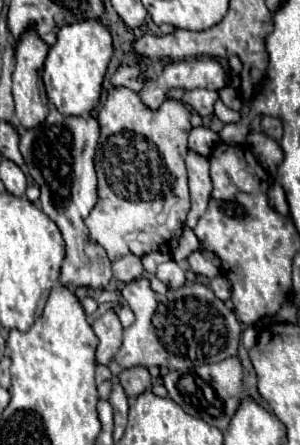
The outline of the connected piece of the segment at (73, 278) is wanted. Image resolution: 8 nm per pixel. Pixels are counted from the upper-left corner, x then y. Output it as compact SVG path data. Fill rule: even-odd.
M54 107L44 123L24 131L20 137L20 153L30 177L40 185L40 209L58 225L66 243L66 257L62 263L62 285L102 287L112 279L112 267L106 251L90 241L84 219L96 205L96 171L94 153L100 125L94 117L64 117Z

